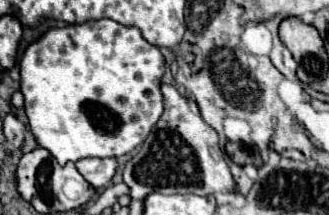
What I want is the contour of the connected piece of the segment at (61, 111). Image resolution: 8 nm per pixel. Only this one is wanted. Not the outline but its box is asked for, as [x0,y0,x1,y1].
[20,19,164,165]

